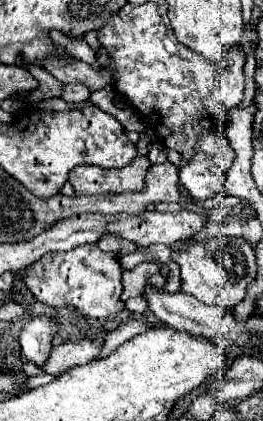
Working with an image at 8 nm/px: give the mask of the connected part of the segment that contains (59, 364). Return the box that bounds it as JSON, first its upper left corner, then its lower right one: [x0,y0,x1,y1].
[40,340,103,374]

